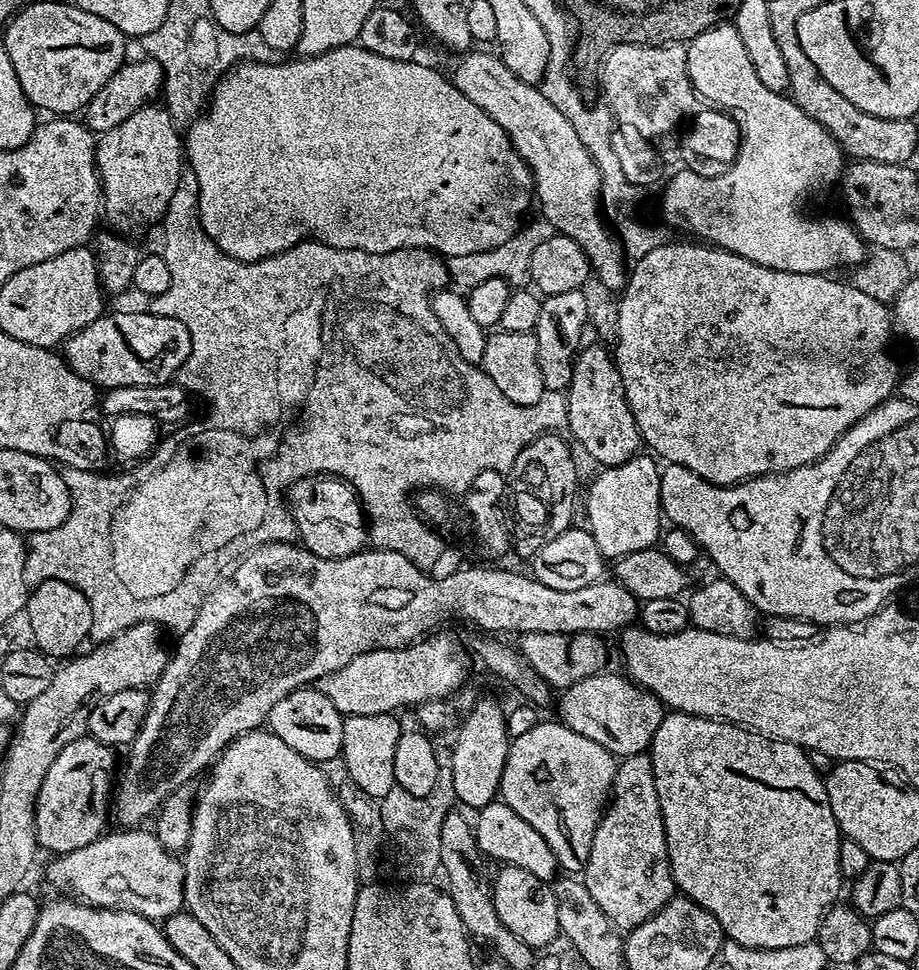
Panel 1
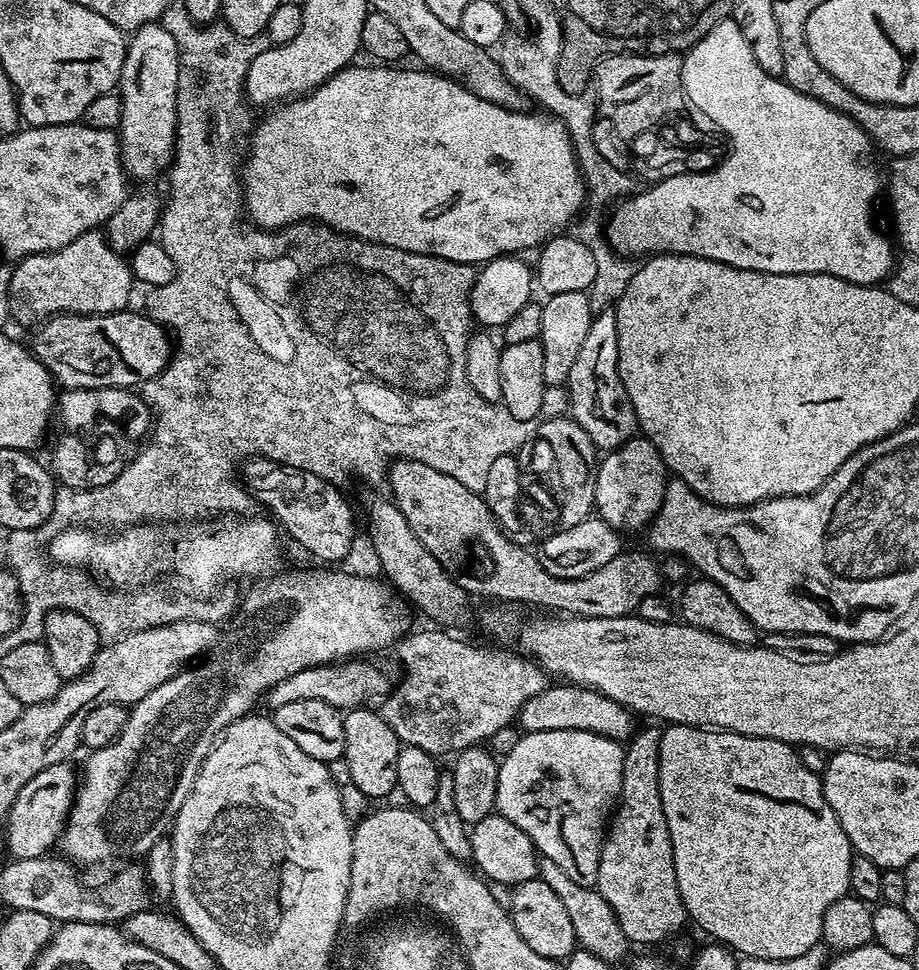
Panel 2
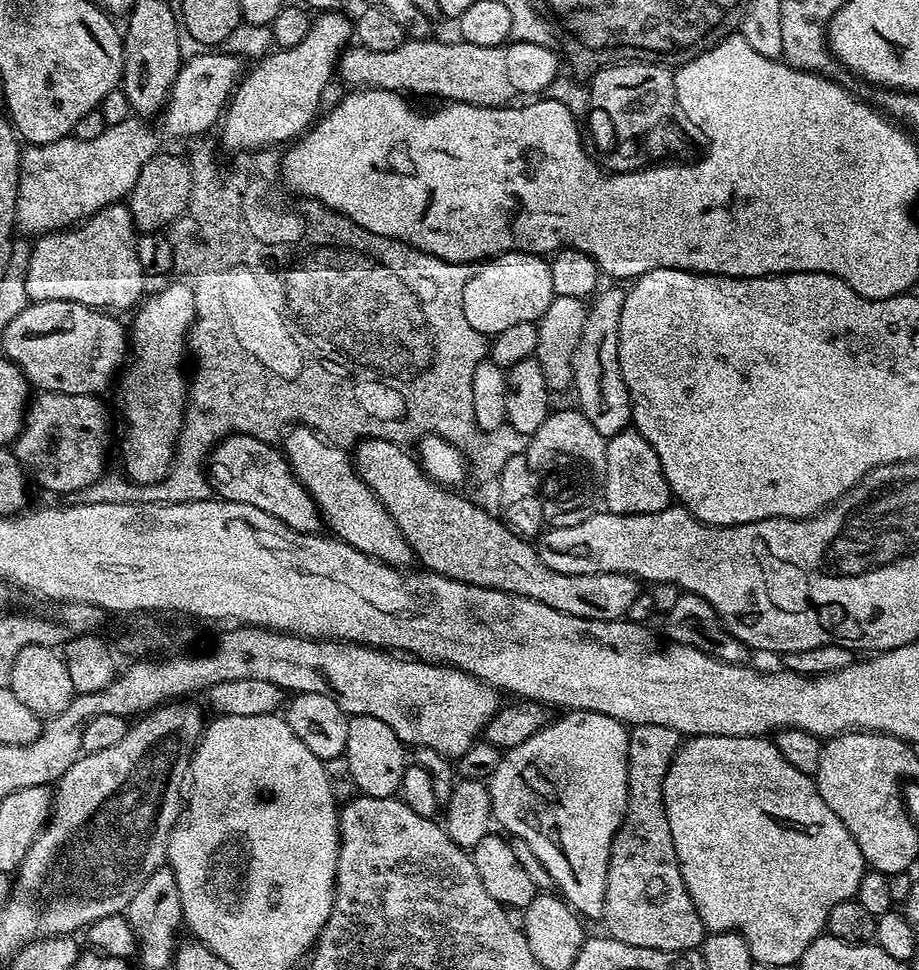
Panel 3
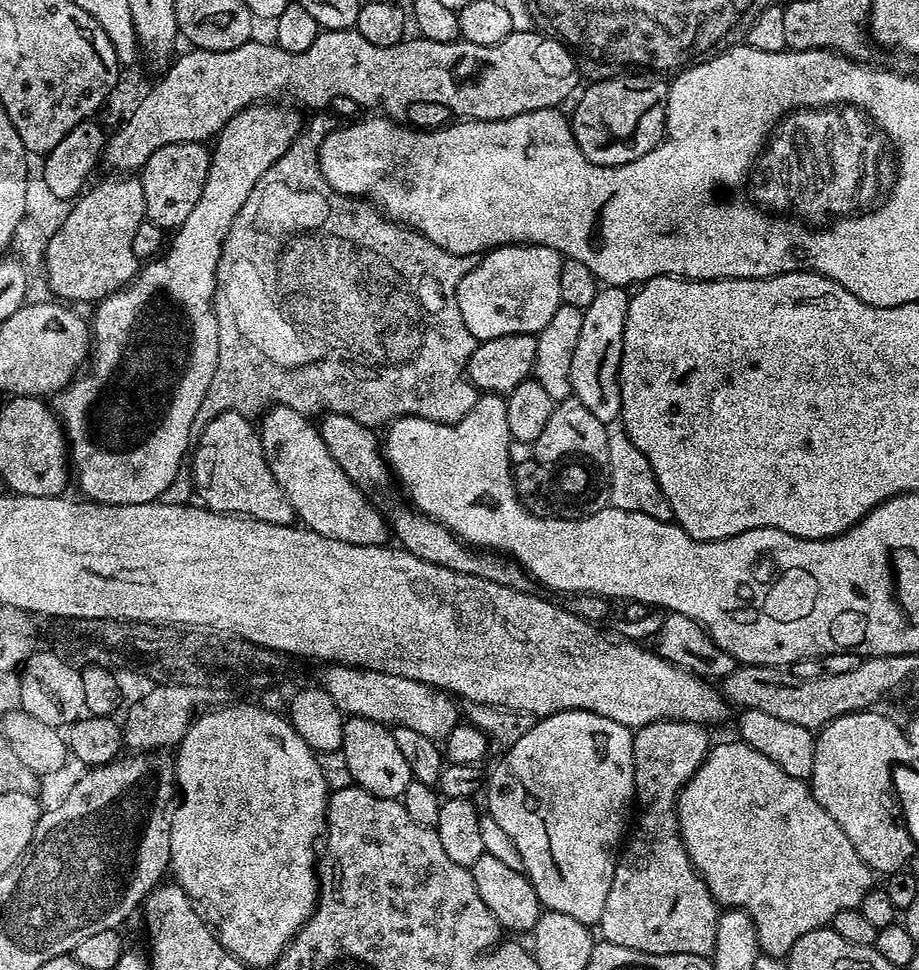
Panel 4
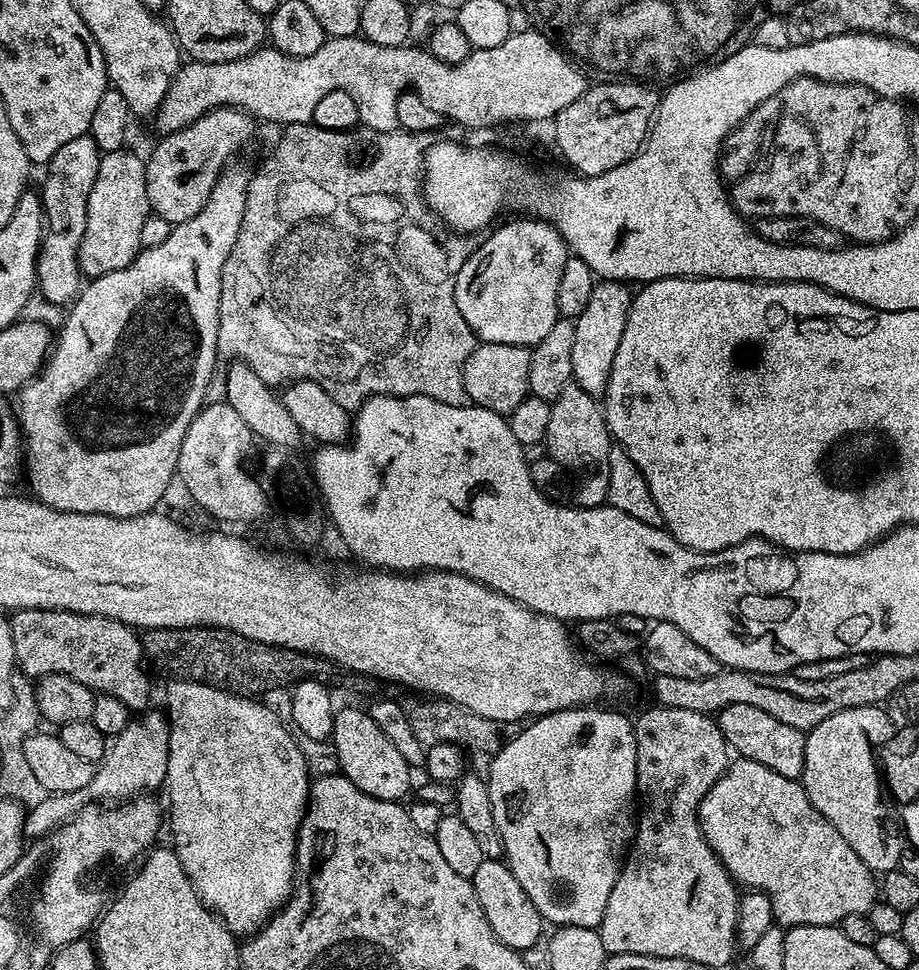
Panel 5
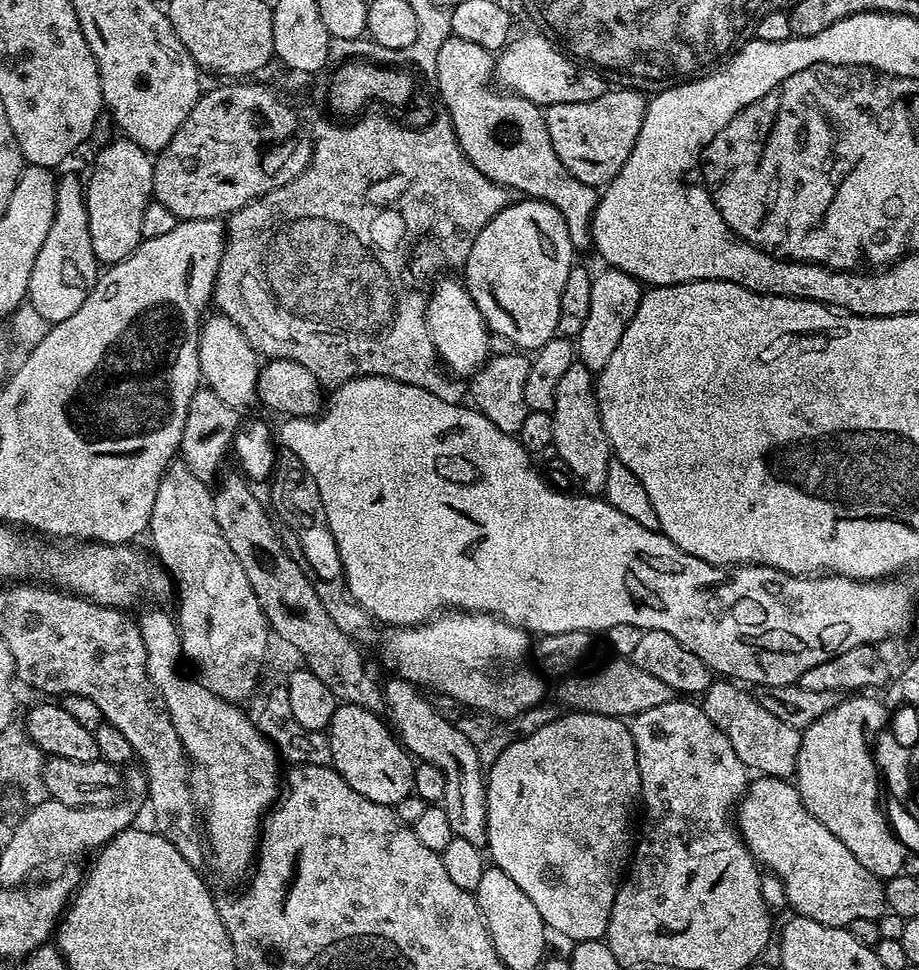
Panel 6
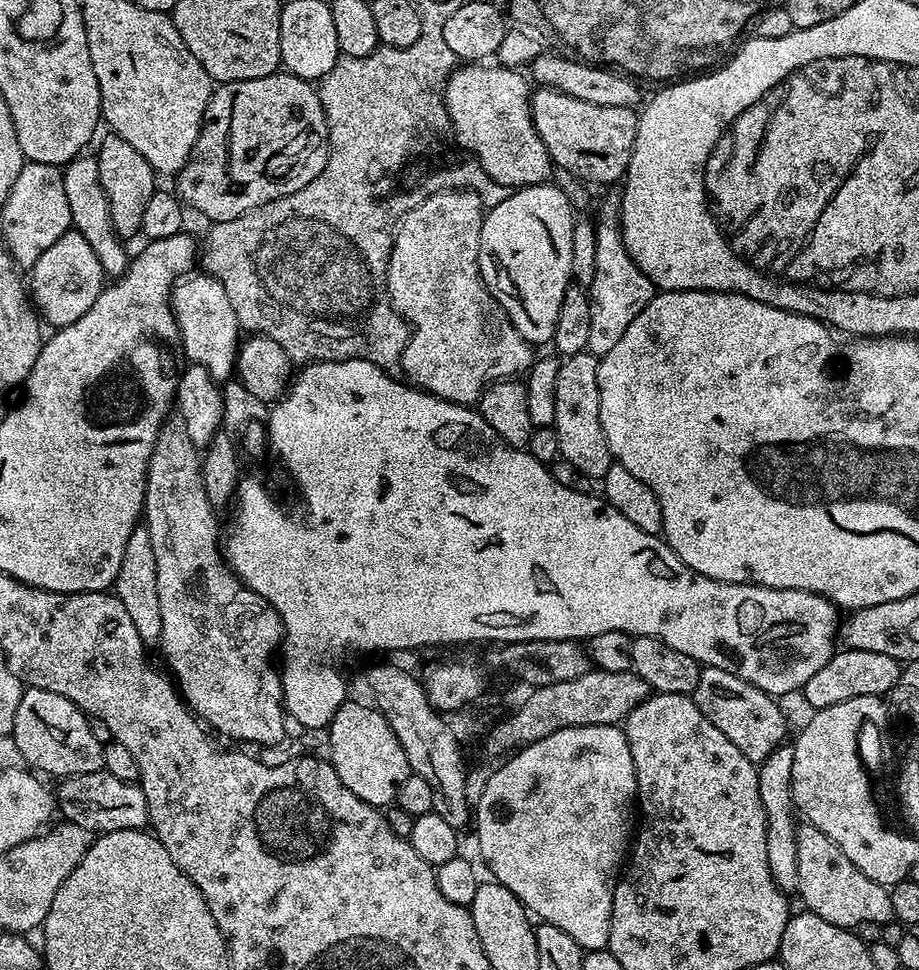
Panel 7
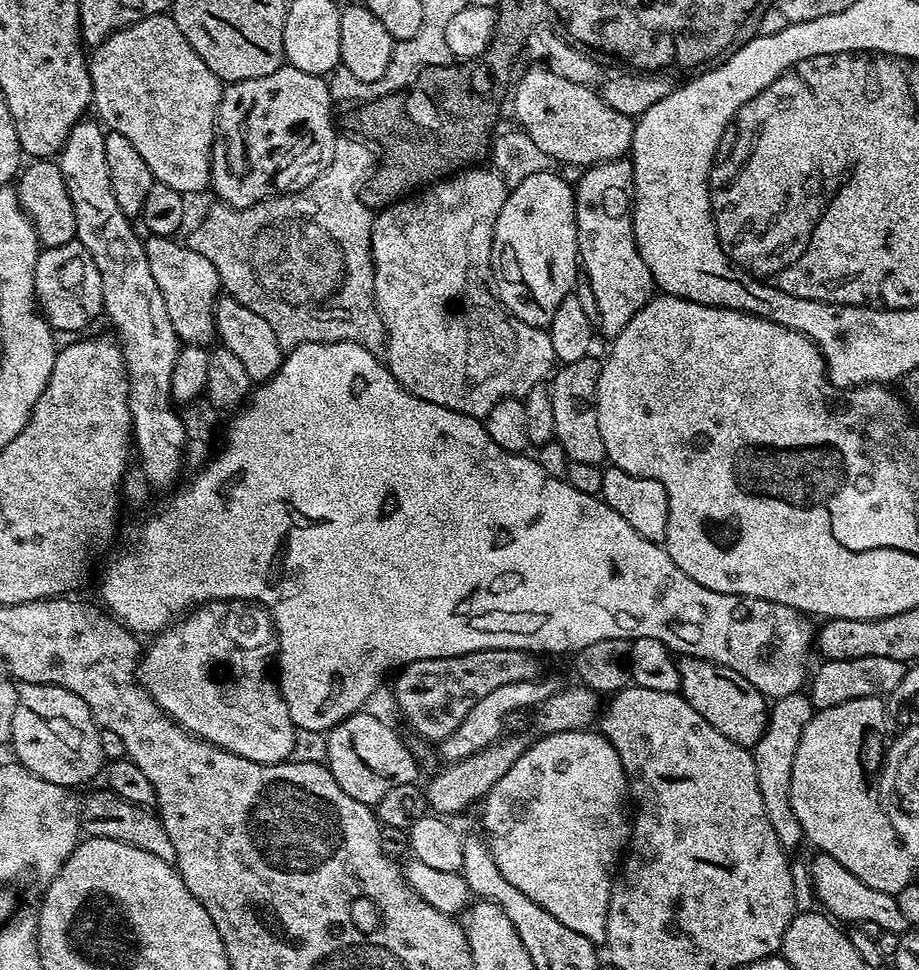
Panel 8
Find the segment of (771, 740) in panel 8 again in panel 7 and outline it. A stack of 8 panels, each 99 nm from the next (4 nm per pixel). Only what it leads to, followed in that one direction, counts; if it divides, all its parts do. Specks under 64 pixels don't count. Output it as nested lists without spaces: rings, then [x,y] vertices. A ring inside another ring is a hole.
[[[788,742],[776,748],[774,754],[770,754],[770,758],[766,758],[758,768],[758,794],[762,798],[764,813],[768,815],[768,821],[766,822],[766,862],[770,866],[770,878],[774,878],[774,886],[778,886],[778,890],[785,894],[798,893],[798,842],[796,841],[798,820],[794,815],[794,805],[792,803],[793,770],[794,750],[792,744]]]

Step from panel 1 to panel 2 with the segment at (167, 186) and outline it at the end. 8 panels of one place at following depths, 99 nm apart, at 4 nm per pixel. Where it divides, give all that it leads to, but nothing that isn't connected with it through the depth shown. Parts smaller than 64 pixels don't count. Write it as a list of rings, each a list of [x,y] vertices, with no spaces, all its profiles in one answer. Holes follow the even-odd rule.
[[[153,22],[136,29],[131,33],[130,39],[127,41],[128,57],[124,59],[122,66],[122,74],[118,85],[118,95],[122,102],[122,118],[118,129],[121,162],[124,165],[124,171],[134,181],[136,180],[152,180],[155,176],[163,177],[169,171],[172,163],[172,154],[176,151],[176,95],[178,94],[178,78],[180,77],[180,51],[178,50],[178,42],[174,42],[174,34],[170,34],[170,30],[166,30],[163,23]]]

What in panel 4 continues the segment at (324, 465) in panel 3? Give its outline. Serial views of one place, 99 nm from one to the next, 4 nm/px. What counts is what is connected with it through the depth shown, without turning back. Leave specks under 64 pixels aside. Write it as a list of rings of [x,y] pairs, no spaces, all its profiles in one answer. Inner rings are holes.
[[[274,404],[259,417],[258,431],[266,462],[278,486],[282,486],[286,498],[290,498],[296,520],[303,527],[354,546],[389,543],[390,524],[385,513],[383,516],[364,497],[367,495],[349,478],[346,470],[334,462],[334,454],[326,450],[319,427],[309,417],[298,410],[290,410],[290,406]]]

